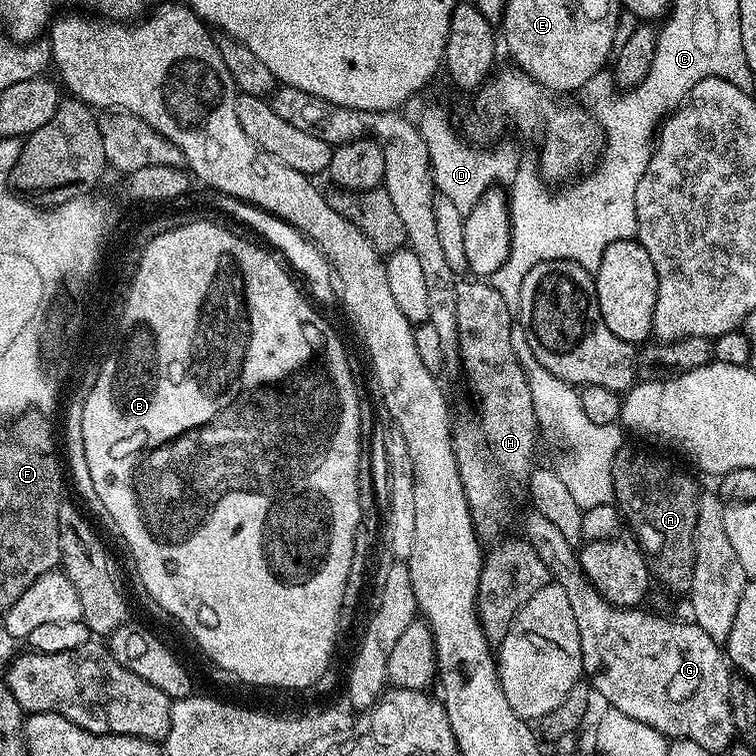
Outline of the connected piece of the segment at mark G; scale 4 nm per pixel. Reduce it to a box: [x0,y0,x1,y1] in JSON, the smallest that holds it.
[523,510,734,754]

